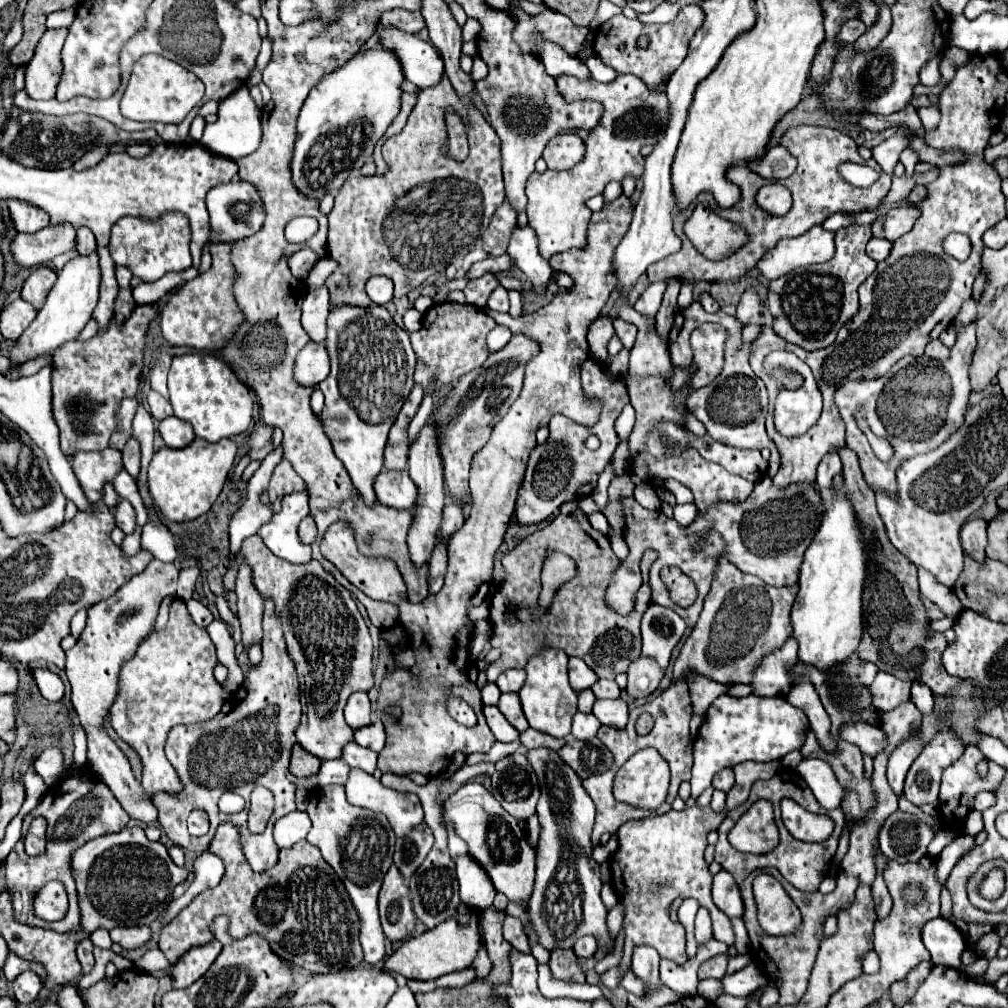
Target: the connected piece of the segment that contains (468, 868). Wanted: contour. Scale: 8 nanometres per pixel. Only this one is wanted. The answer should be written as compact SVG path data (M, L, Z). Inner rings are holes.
M470 854L458 856L454 860L454 864L456 864L458 882L460 882L462 902L476 910L486 910L488 906L492 906L496 890L492 886L492 880L488 878L486 870Z

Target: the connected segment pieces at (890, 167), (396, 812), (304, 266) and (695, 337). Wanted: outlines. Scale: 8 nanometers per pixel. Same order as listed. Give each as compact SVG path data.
M898 128L892 138L884 140L876 148L872 148L872 158L880 164L880 168L888 176L894 176L894 166L898 164L898 156L906 146L908 146L908 130Z
M350 770L350 778L346 782L346 798L350 804L354 806L360 806L360 808L368 808L372 812L380 812L388 818L392 830L396 832L396 836L404 836L408 834L414 826L422 824L424 820L424 812L422 812L422 804L418 800L416 794L402 794L402 792L396 792L392 788L386 788L382 786L372 774L366 774L362 770Z
M302 248L302 250L294 252L294 254L288 258L290 272L292 272L292 276L298 278L298 280L304 280L316 262L318 262L318 254L316 254L314 250L310 250L310 248Z
M704 324L704 326L698 326L692 336L690 336L690 346L694 350L694 362L698 364L698 372L692 376L690 380L690 390L698 390L706 384L710 384L720 372L722 372L722 366L724 366L724 340L726 340L726 332L720 324Z

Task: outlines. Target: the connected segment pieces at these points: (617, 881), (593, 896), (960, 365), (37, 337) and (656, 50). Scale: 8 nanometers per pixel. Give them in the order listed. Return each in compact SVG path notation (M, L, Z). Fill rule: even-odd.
M710 806L700 808L684 808L680 812L670 810L662 816L652 816L644 820L630 820L620 826L618 838L620 846L616 850L616 856L612 858L612 882L618 894L618 900L626 906L624 916L624 956L620 966L610 968L602 974L602 984L608 988L616 988L620 982L620 976L624 974L624 968L630 966L632 950L638 944L648 944L660 952L662 958L668 958L676 964L684 964L688 960L688 954L684 950L686 938L684 938L684 926L680 922L672 922L668 916L668 906L674 900L686 900L694 898L702 906L706 906L712 914L712 926L716 928L716 940L724 944L734 944L734 930L730 924L730 918L716 910L710 886L712 886L712 874L708 870L708 864L704 860L704 844L706 834L720 826L726 812L716 814Z
M534 748L526 752L540 784L540 800L536 806L536 816L540 822L540 838L536 848L536 880L534 880L534 892L528 906L528 920L532 922L532 928L536 930L538 942L552 950L552 946L560 948L572 948L574 942L582 936L594 936L596 940L602 940L602 946L608 948L608 952L614 952L614 938L608 932L606 926L606 914L608 908L600 900L600 864L592 858L592 864L586 854L592 854L592 826L594 826L594 802L582 788L582 780L576 776L576 772L560 760L560 756L554 750Z
M976 322L962 326L956 334L956 342L950 348L950 356L946 360L932 360L928 356L906 356L898 364L894 364L888 374L874 380L854 380L836 390L836 406L840 410L840 416L846 424L846 448L854 450L862 474L868 484L880 486L888 492L894 492L896 488L896 466L904 458L934 450L934 446L940 446L948 434L956 432L960 428L960 422L964 422L964 410L970 396L970 380L968 380L968 362L972 360L974 348L976 348ZM858 404L864 404L868 410L868 426L878 438L886 438L892 448L894 456L888 462L878 460L878 456L872 452L868 438L858 430L856 420L852 418L852 412Z
M92 252L92 256L78 256L70 260L64 270L58 272L58 280L54 288L50 290L44 308L38 312L34 322L22 332L22 336L14 342L10 348L10 370L4 374L8 380L18 380L20 366L36 360L36 358L54 358L54 352L70 342L76 340L78 334L84 330L86 322L92 318L92 310L98 304L98 288L100 288L100 266L98 266L98 254Z
M696 4L684 6L676 16L676 20L668 24L642 24L638 20L626 18L624 14L618 14L596 30L594 52L606 66L614 68L616 72L632 72L634 76L642 78L648 88L658 88L672 74L672 70L676 70L676 66L682 64L682 60L686 58L688 42L692 40L692 34L696 34L702 22L704 22L704 12ZM640 34L646 34L650 38L650 46L644 50L636 48L636 38Z

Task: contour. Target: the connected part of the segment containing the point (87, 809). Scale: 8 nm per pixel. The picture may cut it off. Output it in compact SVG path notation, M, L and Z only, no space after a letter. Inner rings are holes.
M72 762L68 774L64 778L60 778L60 782L50 786L46 790L42 802L24 818L22 836L26 834L30 820L38 818L38 816L42 816L48 824L46 826L46 852L40 856L28 856L24 852L24 842L20 840L18 845L12 848L12 852L8 854L6 864L4 864L6 866L6 882L8 882L8 890L12 894L16 920L20 920L22 924L28 924L28 926L48 928L48 930L56 930L56 932L76 932L80 926L80 910L78 910L78 902L76 902L76 884L74 884L72 872L68 868L70 854L76 848L84 846L92 838L120 832L122 828L126 828L128 814L124 812L124 808L120 804L116 804L116 798L112 796L112 792L98 778L94 778L94 774L90 772L88 766L78 766ZM50 880L62 882L64 890L68 894L68 912L62 920L56 920L56 922L40 920L32 908L34 896Z

